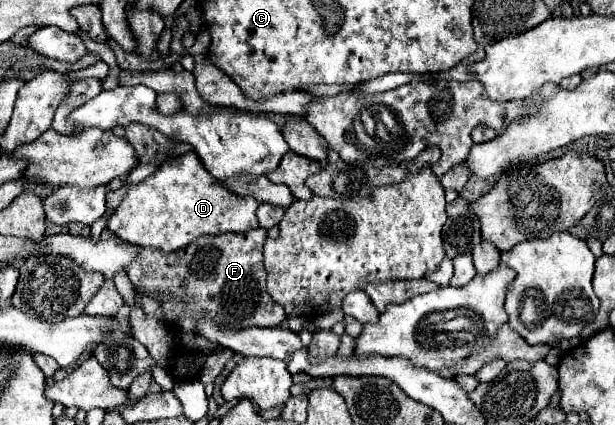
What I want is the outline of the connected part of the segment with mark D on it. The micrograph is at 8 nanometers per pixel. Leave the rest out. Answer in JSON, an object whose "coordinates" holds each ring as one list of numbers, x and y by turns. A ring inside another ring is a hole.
{"coordinates":[[185,153,171,161,165,161,153,175,137,185,129,185,123,201,111,215,107,229,133,245,149,245,161,249,165,253,187,247,201,235,221,235,221,233,247,233,249,229,257,229,257,203,255,197,239,197,215,181,209,171,201,165,195,153]]}

